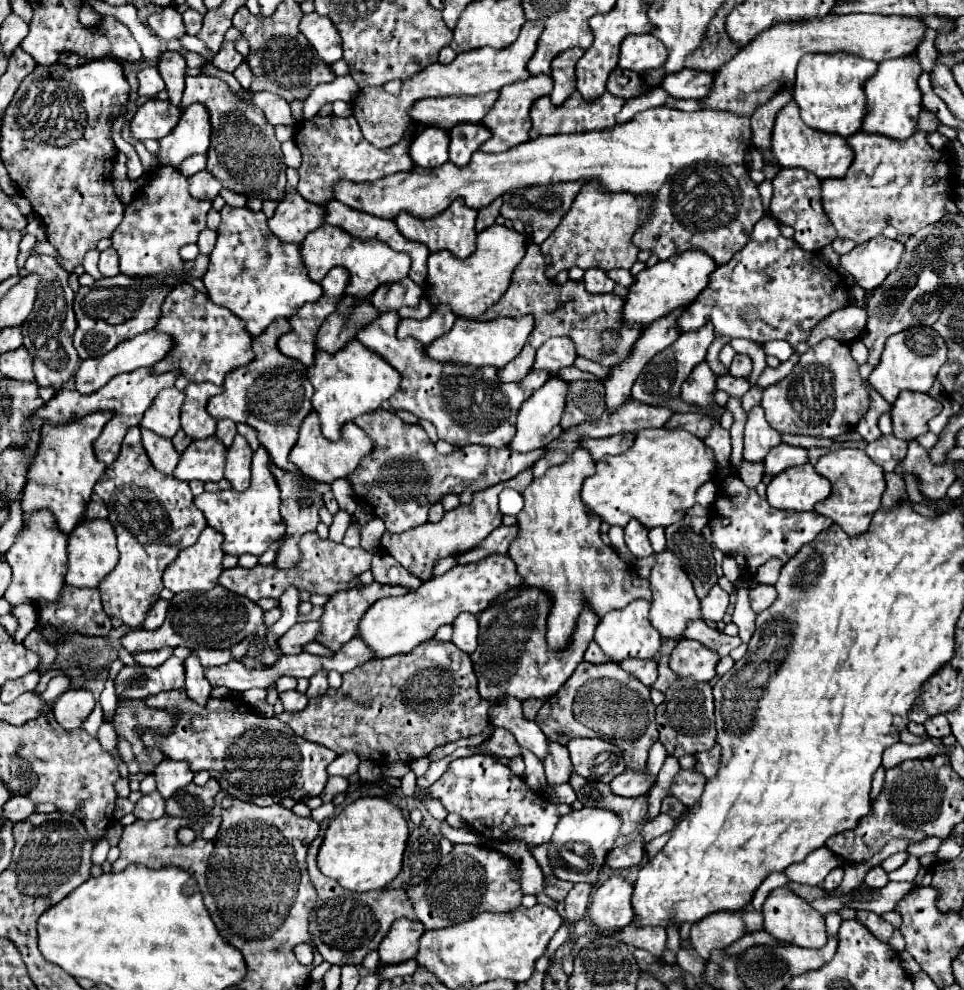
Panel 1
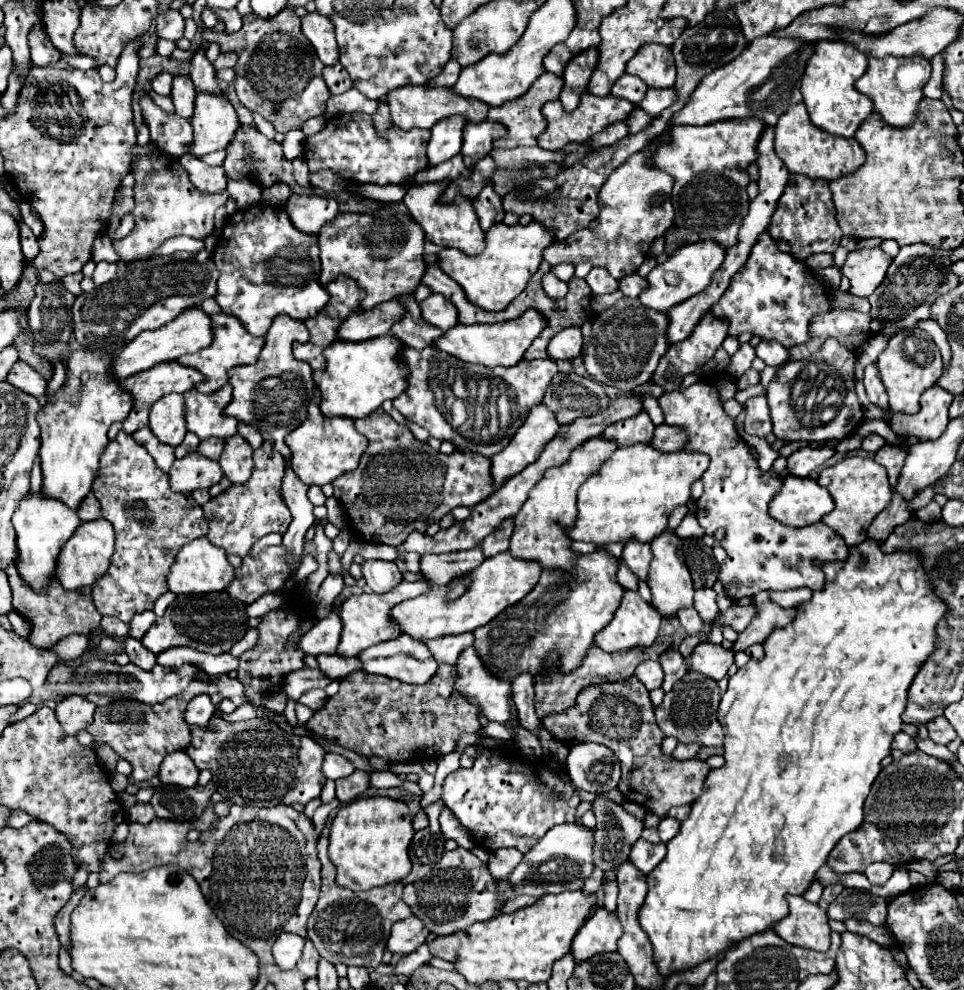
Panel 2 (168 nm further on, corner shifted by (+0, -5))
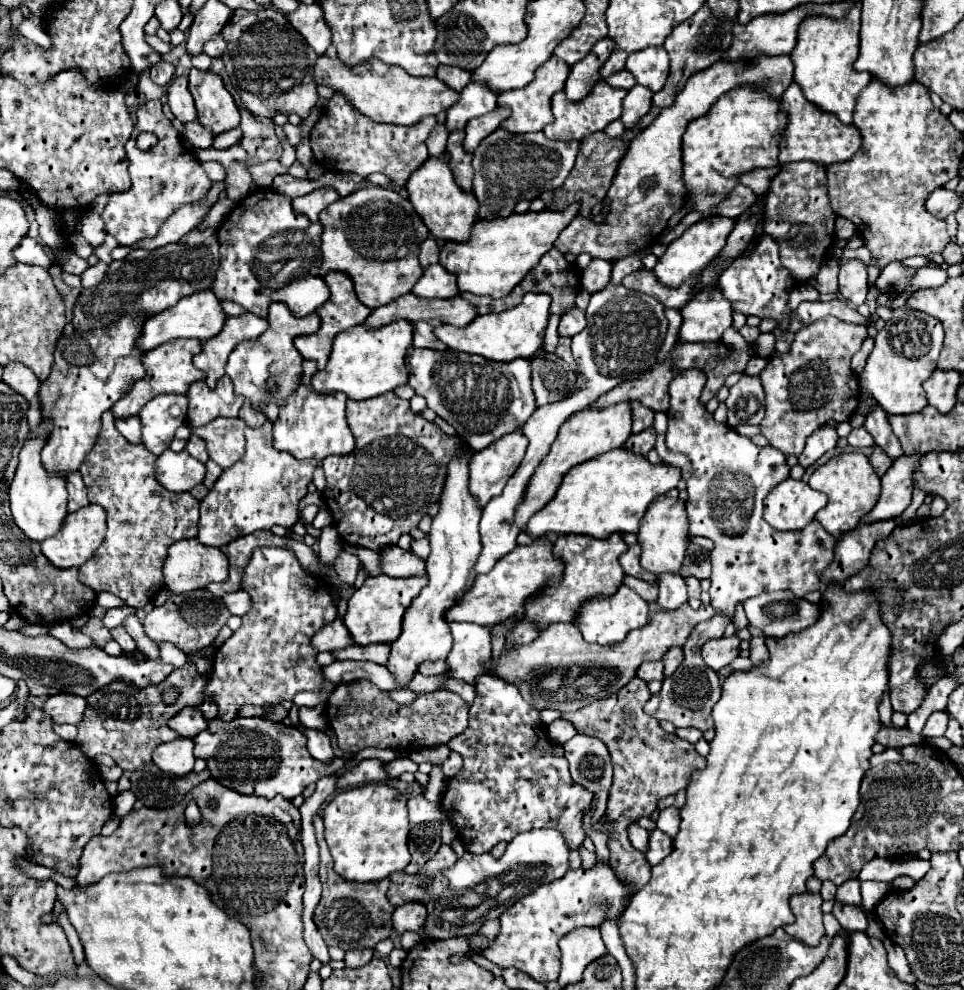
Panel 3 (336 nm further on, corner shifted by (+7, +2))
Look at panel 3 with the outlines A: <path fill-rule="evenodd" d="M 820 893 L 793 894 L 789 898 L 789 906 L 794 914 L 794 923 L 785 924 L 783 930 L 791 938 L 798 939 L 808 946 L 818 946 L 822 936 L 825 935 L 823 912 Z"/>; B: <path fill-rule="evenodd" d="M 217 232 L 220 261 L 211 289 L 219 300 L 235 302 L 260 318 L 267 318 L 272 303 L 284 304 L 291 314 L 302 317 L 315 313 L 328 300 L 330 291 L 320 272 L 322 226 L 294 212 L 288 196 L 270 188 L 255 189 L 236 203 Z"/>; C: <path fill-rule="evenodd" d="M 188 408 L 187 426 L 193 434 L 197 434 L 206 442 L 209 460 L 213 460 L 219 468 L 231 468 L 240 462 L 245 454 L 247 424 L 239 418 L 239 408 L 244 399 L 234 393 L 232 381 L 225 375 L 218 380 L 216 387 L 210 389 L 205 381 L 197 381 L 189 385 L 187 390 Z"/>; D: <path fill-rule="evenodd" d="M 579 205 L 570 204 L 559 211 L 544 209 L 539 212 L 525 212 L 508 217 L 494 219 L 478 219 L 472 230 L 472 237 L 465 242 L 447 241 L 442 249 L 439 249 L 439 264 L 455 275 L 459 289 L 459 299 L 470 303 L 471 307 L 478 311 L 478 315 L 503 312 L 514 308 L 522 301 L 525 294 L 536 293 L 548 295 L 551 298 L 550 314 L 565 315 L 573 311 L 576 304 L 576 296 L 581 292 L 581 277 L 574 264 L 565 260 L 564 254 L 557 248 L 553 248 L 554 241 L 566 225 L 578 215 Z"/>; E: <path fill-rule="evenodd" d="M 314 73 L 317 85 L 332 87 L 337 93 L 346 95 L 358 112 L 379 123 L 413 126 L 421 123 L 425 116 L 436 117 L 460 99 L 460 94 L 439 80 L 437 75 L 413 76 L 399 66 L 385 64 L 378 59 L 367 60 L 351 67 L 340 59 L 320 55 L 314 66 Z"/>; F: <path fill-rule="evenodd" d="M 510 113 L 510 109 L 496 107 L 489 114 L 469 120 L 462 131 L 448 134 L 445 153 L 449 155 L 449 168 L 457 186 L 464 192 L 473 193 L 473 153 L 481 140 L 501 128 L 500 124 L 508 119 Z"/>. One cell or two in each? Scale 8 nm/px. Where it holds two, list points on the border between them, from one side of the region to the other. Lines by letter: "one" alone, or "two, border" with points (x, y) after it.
A: one
B: one
C: two, border (238, 417), (220, 416), (204, 425), (191, 429)
D: two, border (552, 248), (503, 297), (494, 298), (488, 295), (476, 295), (468, 291), (459, 291)
E: one
F: two, border (464, 129), (462, 147), (465, 151), (472, 154)

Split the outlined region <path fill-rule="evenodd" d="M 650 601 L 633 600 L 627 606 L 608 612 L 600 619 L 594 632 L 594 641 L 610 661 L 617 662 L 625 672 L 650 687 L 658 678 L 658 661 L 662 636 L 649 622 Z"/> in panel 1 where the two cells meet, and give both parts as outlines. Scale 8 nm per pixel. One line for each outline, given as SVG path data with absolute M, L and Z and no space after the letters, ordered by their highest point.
M633 600L627 606L608 612L600 619L594 632L594 641L612 662L625 661L626 658L657 659L662 636L649 622L650 601Z
M626 658L625 661L618 663L625 672L631 674L637 681L641 681L650 687L658 678L657 659Z

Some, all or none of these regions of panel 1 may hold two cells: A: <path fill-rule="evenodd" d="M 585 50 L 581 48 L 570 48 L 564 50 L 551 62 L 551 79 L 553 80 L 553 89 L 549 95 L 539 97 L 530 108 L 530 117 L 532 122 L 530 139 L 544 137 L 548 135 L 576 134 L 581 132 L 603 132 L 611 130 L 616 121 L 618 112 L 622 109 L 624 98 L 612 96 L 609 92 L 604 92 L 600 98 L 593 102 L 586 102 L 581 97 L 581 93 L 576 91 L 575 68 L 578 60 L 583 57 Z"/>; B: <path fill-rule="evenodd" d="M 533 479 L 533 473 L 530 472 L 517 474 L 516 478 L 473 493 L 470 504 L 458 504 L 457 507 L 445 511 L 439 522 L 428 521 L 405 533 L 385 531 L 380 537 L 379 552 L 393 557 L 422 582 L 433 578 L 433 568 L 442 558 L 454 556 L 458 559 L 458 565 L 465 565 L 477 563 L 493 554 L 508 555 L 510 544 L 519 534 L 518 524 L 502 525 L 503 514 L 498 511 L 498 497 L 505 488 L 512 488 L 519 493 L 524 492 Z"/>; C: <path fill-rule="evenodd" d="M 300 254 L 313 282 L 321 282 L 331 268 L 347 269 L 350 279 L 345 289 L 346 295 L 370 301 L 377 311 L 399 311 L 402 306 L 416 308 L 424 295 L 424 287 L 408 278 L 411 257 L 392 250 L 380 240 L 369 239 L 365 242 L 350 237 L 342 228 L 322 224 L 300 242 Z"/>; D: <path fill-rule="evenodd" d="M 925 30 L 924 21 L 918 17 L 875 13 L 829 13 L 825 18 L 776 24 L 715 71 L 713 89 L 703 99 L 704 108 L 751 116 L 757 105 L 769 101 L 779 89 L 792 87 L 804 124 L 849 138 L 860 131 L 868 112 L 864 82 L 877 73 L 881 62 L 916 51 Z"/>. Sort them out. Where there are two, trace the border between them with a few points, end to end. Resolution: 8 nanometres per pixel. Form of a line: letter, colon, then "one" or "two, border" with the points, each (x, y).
A: two, border (575, 91), (559, 105), (554, 105), (547, 97), (548, 95)
B: two, border (501, 525), (495, 527), (467, 552), (461, 553), (456, 557)
C: two, border (407, 277), (402, 277), (397, 281), (381, 283), (366, 299)
D: two, border (877, 65), (871, 59), (841, 52), (807, 53), (796, 65), (793, 87)

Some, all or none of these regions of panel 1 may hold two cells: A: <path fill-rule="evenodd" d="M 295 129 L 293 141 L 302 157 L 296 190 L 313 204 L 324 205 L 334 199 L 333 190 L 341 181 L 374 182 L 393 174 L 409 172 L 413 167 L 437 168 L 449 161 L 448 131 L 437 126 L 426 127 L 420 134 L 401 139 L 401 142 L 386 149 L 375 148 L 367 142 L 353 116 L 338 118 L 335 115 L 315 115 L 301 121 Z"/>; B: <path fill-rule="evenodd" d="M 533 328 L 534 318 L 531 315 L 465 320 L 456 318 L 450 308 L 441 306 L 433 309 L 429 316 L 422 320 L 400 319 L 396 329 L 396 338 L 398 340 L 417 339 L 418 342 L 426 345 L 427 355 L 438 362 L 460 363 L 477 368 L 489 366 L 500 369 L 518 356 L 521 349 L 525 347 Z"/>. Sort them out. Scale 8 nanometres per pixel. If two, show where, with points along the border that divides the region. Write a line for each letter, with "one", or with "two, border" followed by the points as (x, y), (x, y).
A: two, border (411, 138), (408, 145), (408, 156), (414, 166)
B: two, border (456, 318), (453, 325), (445, 333), (426, 345)

